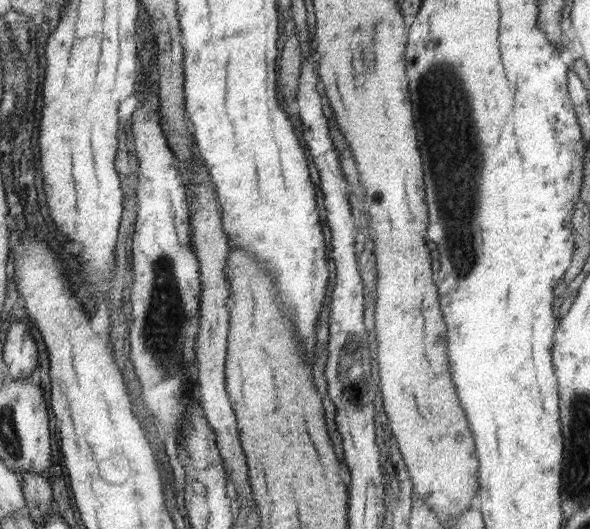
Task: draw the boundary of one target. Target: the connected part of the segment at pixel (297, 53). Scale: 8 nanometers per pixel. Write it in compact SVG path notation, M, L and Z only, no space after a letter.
M292 33L284 42L280 60L278 60L277 89L290 105L297 98L299 89L299 77L302 65L302 52L298 36Z

